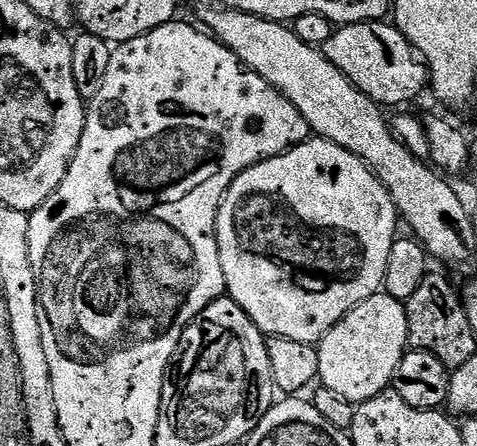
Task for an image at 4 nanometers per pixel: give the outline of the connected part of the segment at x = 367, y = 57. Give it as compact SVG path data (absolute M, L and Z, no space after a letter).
M390 22L341 25L324 46L326 56L350 79L351 84L368 94L380 106L406 104L414 100L428 84L426 62L408 42L399 28Z

